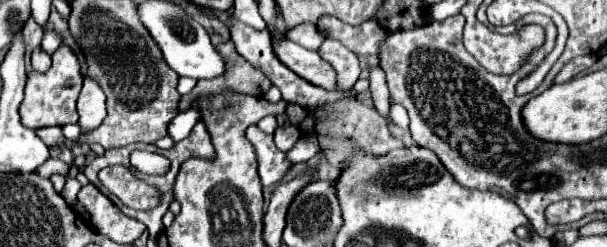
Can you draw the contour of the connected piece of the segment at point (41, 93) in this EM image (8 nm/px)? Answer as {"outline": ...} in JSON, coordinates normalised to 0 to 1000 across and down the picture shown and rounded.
{"outline":[[[100,182],[91,215],[87,215],[87,263],[77,296],[51,296],[44,312],[44,344],[41,344],[41,401],[31,433],[31,466],[35,490],[41,498],[41,514],[48,522],[61,522],[61,514],[77,514],[77,506],[107,506],[107,498],[127,498],[130,466],[124,441],[130,368],[137,344],[137,304],[130,279],[130,247],[127,223]]]}

